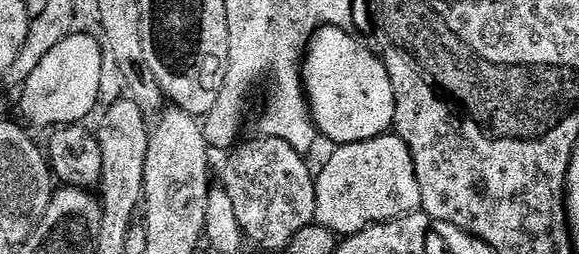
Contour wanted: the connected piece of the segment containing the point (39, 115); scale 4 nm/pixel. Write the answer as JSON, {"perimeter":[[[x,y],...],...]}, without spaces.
{"perimeter":[[[72,33],[55,46],[27,77],[21,95],[21,111],[37,127],[56,129],[77,125],[97,107],[101,95],[101,74],[105,59],[101,56],[101,43],[93,35]]]}

